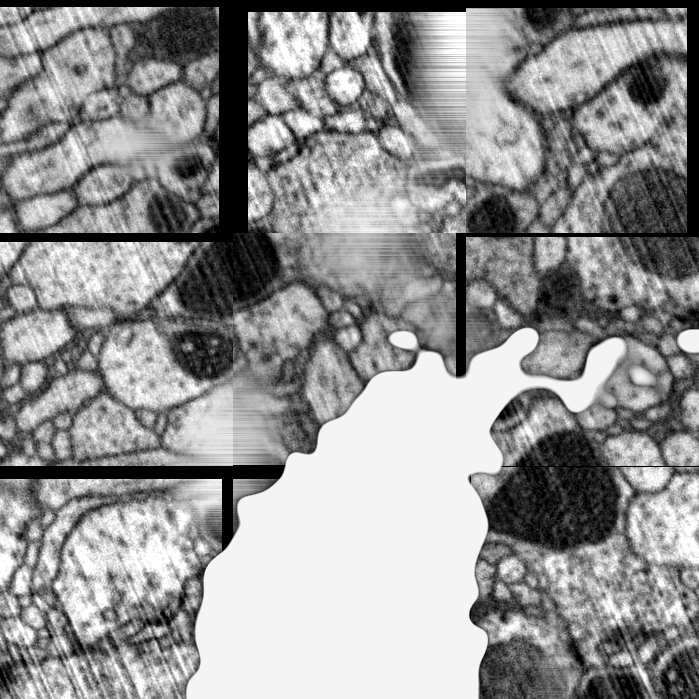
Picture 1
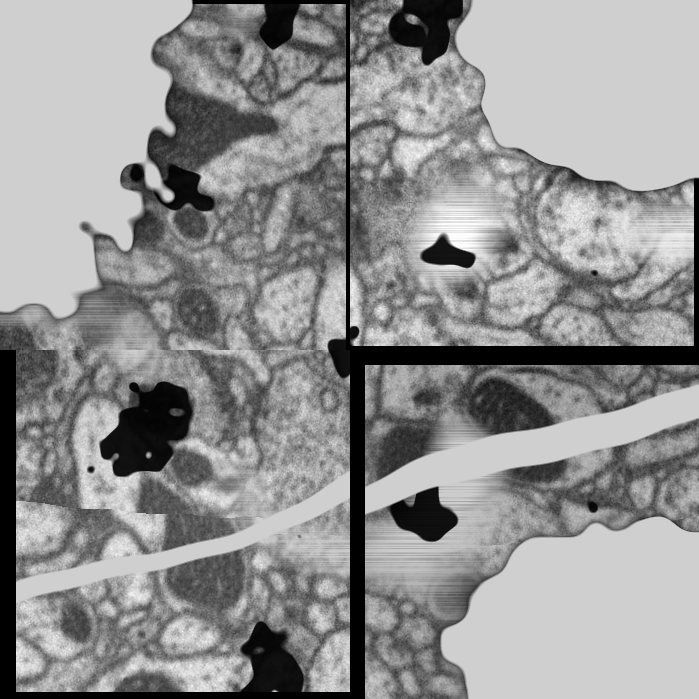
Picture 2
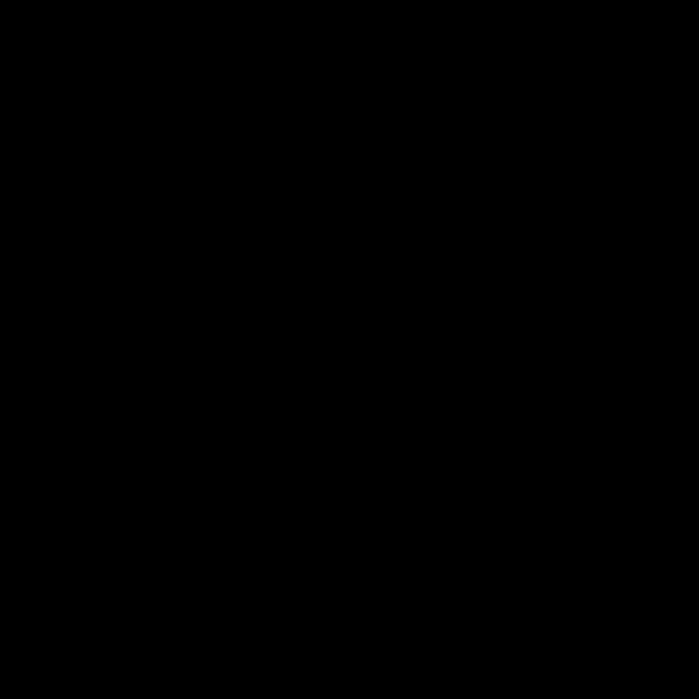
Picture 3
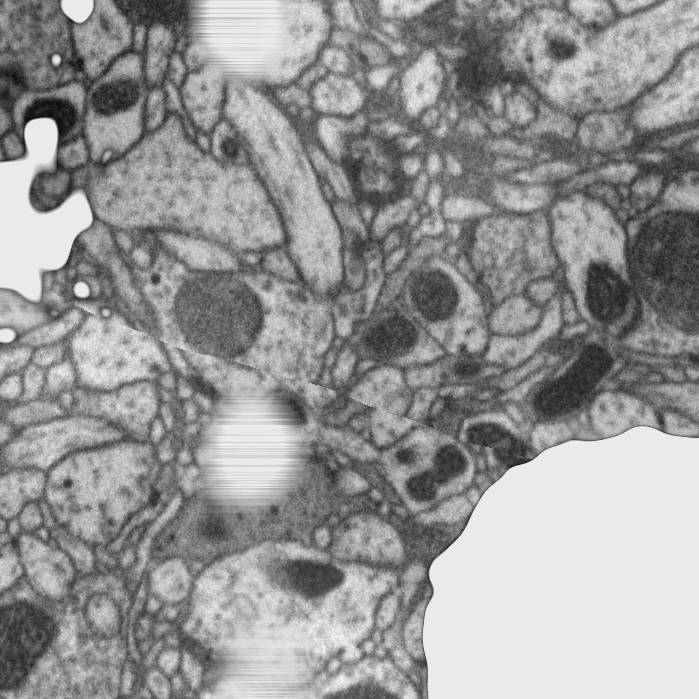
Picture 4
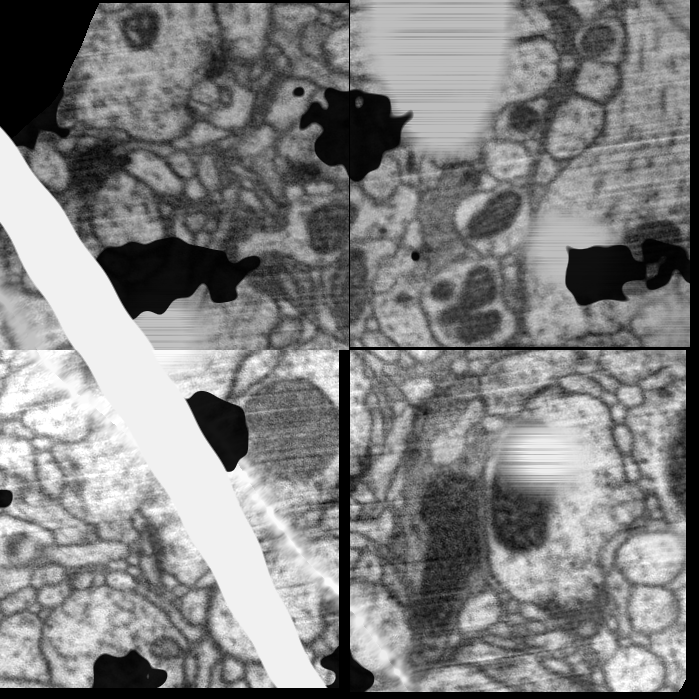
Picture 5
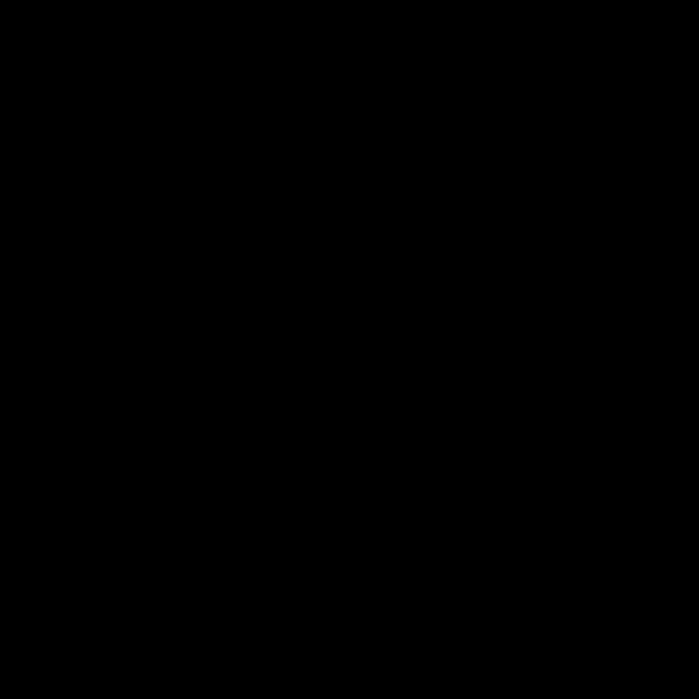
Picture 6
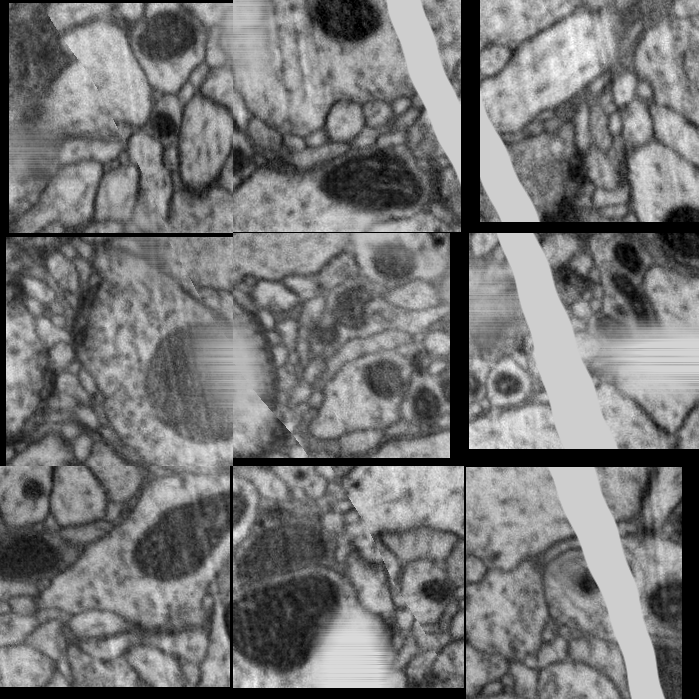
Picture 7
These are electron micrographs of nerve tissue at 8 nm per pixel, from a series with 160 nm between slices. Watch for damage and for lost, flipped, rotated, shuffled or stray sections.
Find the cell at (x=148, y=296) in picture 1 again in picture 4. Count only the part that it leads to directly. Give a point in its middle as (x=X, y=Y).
(x=166, y=182)

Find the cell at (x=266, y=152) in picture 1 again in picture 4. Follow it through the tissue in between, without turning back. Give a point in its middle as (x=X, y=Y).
(x=335, y=96)

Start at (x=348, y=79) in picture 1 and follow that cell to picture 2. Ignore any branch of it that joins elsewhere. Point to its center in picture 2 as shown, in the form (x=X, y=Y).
(x=319, y=615)

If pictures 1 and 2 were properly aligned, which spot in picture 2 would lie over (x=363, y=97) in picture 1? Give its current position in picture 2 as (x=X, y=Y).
(x=293, y=598)

